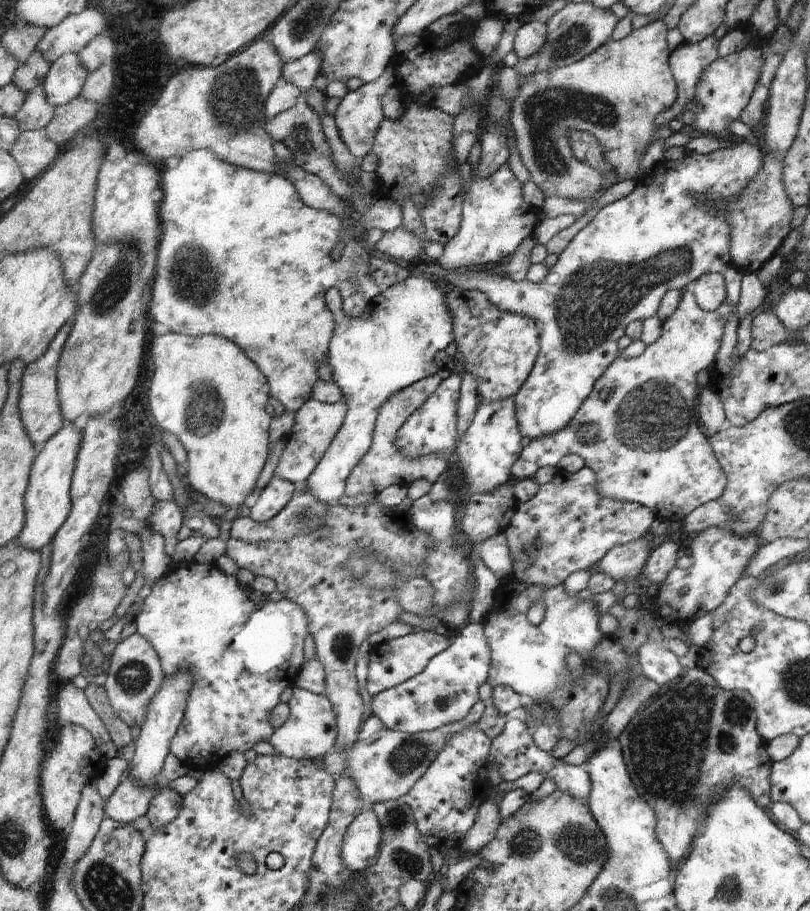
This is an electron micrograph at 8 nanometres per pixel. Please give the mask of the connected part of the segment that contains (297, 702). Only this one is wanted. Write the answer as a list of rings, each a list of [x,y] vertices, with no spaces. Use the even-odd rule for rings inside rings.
[[[295,689],[287,703],[290,710],[286,723],[274,729],[268,743],[281,756],[294,759],[316,759],[333,752],[337,740],[337,721],[330,700],[325,695],[313,694],[305,689]]]

